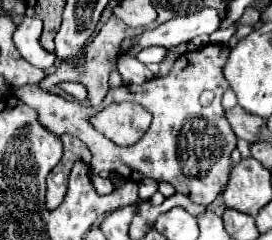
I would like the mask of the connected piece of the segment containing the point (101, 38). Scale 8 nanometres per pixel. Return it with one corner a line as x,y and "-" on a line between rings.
111,17
111,19
101,27
101,31
87,43
87,49
83,49
83,63
85,63
85,65
63,65
63,63
61,63
61,65
57,67
57,71
53,73
53,77
51,77
51,75
45,77
43,83
39,83
39,87
49,89
51,85
61,83
61,81
75,81
75,83
85,85
89,103
91,103
93,107
99,107
101,101
103,101
103,97
105,97
105,93
107,93
107,89
109,89
107,79
109,79
109,73
113,71
113,59
119,55
119,45
121,45
121,41
123,41
125,37
129,37
129,35
133,35
133,33
135,33
135,31
133,31
133,29
127,29
123,21
119,21
117,17

